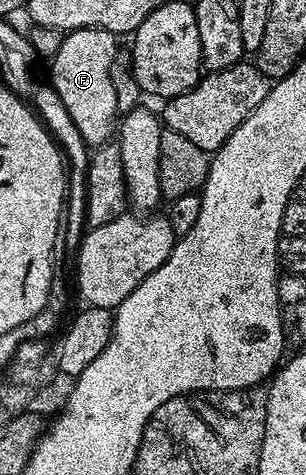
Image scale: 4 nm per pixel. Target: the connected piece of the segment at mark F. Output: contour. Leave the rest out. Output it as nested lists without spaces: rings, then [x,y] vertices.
[[[85,27],[69,32],[58,47],[54,60],[48,67],[50,84],[68,109],[73,124],[80,131],[80,137],[91,148],[111,142],[120,116],[116,105],[116,89],[112,85],[114,57],[119,54],[119,40],[111,31],[99,27]]]

